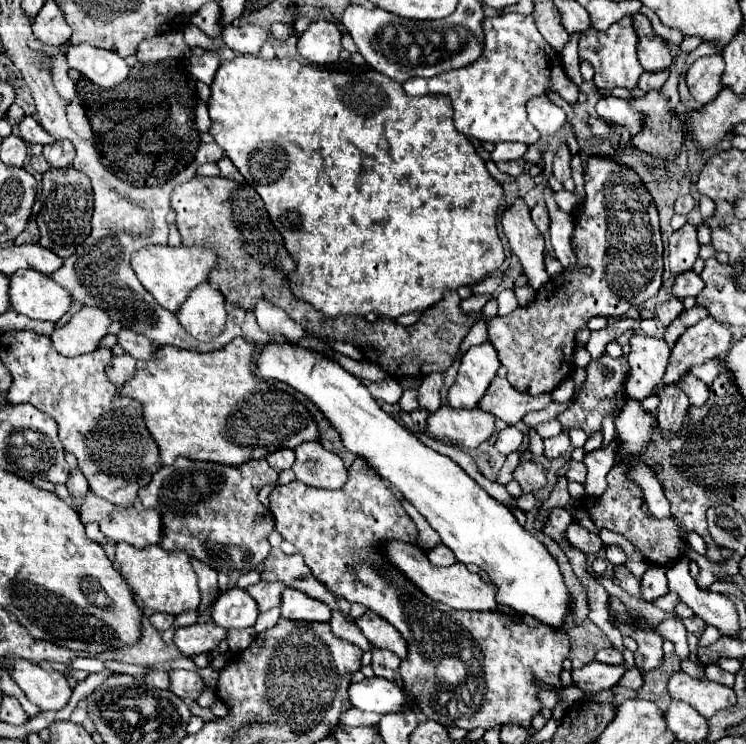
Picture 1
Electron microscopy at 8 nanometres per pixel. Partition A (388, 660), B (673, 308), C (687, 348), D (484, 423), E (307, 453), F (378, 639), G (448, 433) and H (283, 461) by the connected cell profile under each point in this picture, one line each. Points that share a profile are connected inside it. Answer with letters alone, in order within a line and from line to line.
A
B
C
D G
E
F
H

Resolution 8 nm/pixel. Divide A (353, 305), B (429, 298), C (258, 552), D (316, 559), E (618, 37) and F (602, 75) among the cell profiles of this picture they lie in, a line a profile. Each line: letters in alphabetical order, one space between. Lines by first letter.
A B
C
D
E F

